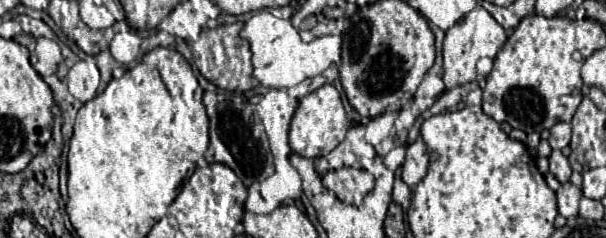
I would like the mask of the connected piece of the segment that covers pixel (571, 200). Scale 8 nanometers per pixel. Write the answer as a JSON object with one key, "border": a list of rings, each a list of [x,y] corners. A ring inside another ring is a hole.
{"border":[[[565,183],[561,185],[561,189],[557,191],[557,205],[559,205],[559,215],[563,217],[575,217],[577,215],[577,207],[579,207],[579,199],[581,199],[581,191],[571,185]]]}

